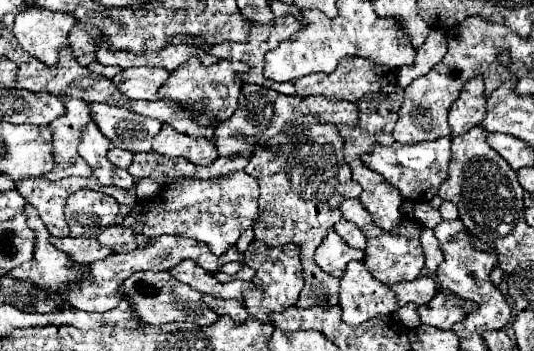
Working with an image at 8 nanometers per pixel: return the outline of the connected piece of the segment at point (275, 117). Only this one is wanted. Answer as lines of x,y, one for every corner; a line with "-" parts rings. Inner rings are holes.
243,83
241,95
239,95
239,105
237,111
223,123
219,123
215,131
215,145
219,147
219,155
237,155
237,153
247,153
255,151
255,147
267,143
267,139
279,135
283,129
293,125
293,121
301,115
315,115
323,123
355,123
355,103
349,101
335,101
329,97
295,97
295,95
283,95
267,87
259,85
249,85
-
243,135
255,135
259,143
255,147
249,147
249,143
243,143

